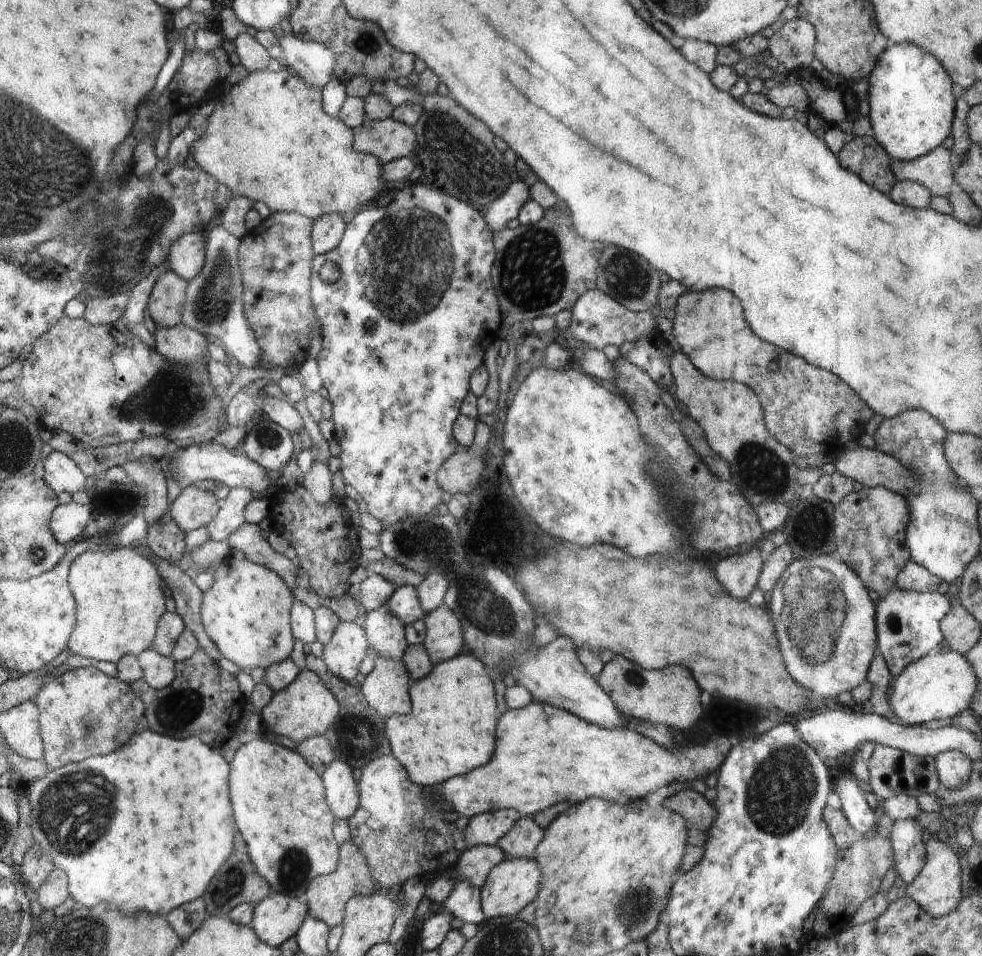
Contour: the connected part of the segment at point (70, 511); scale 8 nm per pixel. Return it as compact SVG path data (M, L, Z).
M70 503L58 505L53 511L50 529L53 535L63 545L72 542L78 536L86 535L89 529L90 510L86 505L80 503Z

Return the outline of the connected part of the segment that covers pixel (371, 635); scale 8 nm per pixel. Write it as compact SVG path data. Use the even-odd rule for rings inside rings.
M388 605L367 612L366 620L362 624L370 646L379 652L378 656L393 659L401 659L407 650L405 626L401 617L396 616Z

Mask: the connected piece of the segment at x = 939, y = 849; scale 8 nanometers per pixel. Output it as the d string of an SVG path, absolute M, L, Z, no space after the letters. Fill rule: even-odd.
M926 836L925 859L921 873L907 884L905 896L917 902L922 910L936 918L949 915L959 906L962 898L961 871L958 856L946 843L934 836Z

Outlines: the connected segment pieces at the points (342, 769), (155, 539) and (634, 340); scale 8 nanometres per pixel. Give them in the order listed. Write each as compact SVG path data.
M336 760L324 770L326 776L326 800L334 808L334 816L348 820L358 810L358 787L352 776L353 767L346 761Z
M170 506L147 528L146 544L169 563L180 564L185 553L185 533L171 517Z
M596 288L585 292L574 306L572 320L566 330L572 338L588 344L590 348L602 350L605 346L614 345L620 347L622 343L638 345L638 340L656 329L656 321L653 313L649 311L631 311L623 304L618 304L613 297Z

